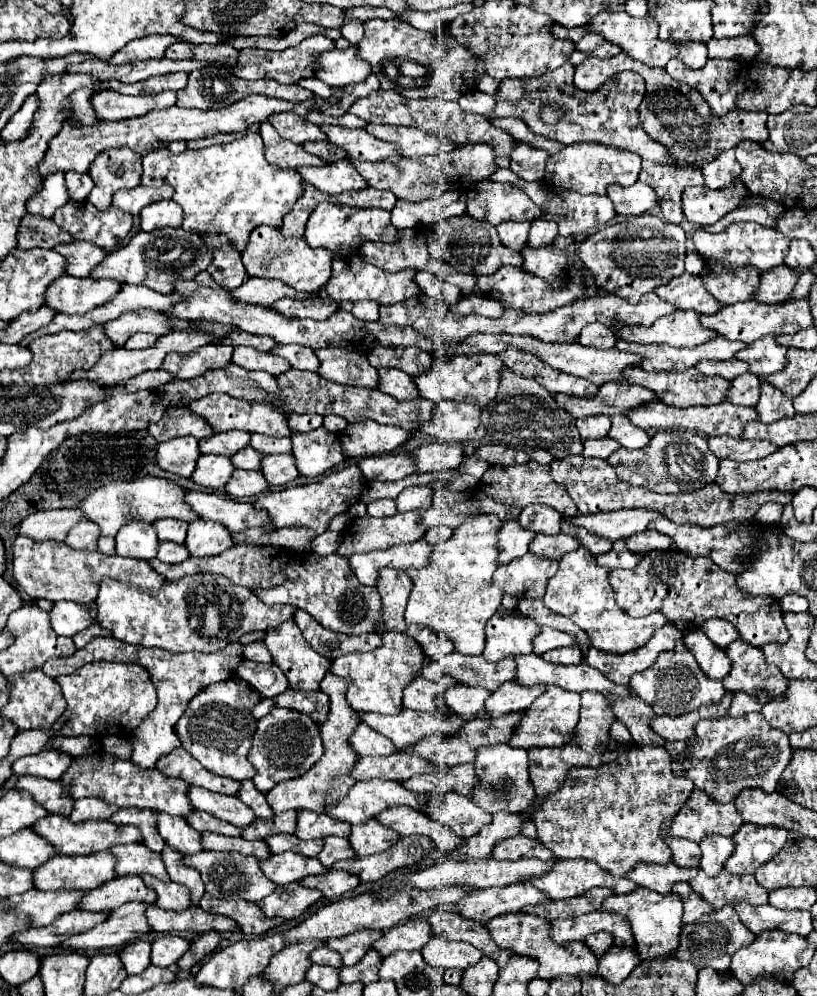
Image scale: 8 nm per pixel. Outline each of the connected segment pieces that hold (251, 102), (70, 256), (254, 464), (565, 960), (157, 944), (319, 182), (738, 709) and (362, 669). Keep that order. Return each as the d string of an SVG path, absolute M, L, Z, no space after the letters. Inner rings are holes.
M371 73L363 83L357 85L345 85L333 89L333 95L329 99L313 97L305 103L289 103L283 99L267 97L267 95L249 95L231 107L225 109L213 109L213 111L197 111L197 109L179 109L179 107L169 107L169 109L159 109L159 111L149 111L147 115L133 117L133 119L123 119L123 121L97 121L93 127L85 127L81 123L63 123L63 129L49 141L49 151L45 153L45 159L39 165L41 175L49 175L53 171L77 171L85 173L89 165L93 163L95 155L99 151L111 149L111 147L131 147L139 155L147 155L159 147L167 147L171 141L177 139L201 139L201 137L211 137L217 133L237 133L245 131L253 123L267 121L271 113L283 113L283 111L295 111L297 115L305 117L309 111L321 111L333 117L341 117L347 113L347 109L353 105L353 101L367 97L371 91L379 89L379 79L375 73Z
M75 241L69 245L57 245L53 249L65 257L65 261L67 261L65 273L73 275L73 277L89 277L89 271L95 265L99 265L107 255L97 245L85 243L85 241Z
M245 447L245 449L241 449L237 455L231 457L231 463L233 463L233 467L237 467L237 469L259 471L261 459L263 459L263 455L257 453L257 451L253 451L253 447Z
M531 913L499 915L497 919L489 921L487 927L501 949L509 949L515 955L533 955L533 959L537 959L543 967L543 975L539 975L541 979L555 979L557 975L577 975L579 971L597 971L597 959L585 943L573 941L573 943L559 945L551 941L551 921L539 915L531 915ZM573 947L579 947L579 949L573 949Z
M163 935L151 943L151 963L157 967L171 967L189 949L189 941L179 935Z
M341 159L337 163L327 163L325 167L297 167L295 169L305 183L317 187L319 191L339 195L351 189L365 189L365 179L357 173L349 159Z
M735 693L733 703L731 703L731 709L729 709L729 715L731 715L731 717L739 717L739 715L743 715L743 713L761 711L761 709L763 709L763 703L759 703L759 701L753 699L751 695Z
M385 633L383 647L371 653L351 653L339 659L333 659L331 671L335 675L351 679L347 689L347 701L357 713L385 713L397 715L403 711L403 689L415 679L423 667L423 651L411 637L403 633Z

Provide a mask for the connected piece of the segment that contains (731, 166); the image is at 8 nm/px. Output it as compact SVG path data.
M725 151L721 153L715 161L711 161L709 165L705 165L701 169L703 177L705 177L705 185L709 189L721 189L721 187L729 187L739 179L741 167L735 159L733 151Z

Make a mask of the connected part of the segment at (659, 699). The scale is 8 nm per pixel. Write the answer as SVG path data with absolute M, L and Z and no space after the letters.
M683 637L677 639L677 643L671 651L661 653L657 657L657 661L653 663L653 667L649 667L647 671L635 673L629 685L633 687L633 691L637 691L637 697L641 697L645 703L649 703L655 711L663 713L665 709L673 707L673 715L689 713L705 703L719 703L721 695L725 693L721 681L713 681L713 679L705 677L705 673L697 665L693 653L689 653L689 649L685 647Z

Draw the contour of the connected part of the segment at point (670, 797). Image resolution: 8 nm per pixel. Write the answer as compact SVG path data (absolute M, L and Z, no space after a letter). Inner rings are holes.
M633 747L619 755L613 763L601 765L597 769L575 769L569 773L565 787L557 791L557 795L549 795L545 799L535 799L533 807L533 823L539 831L539 841L555 853L559 859L589 859L595 861L601 869L623 877L637 863L669 863L669 847L661 843L659 831L665 819L671 819L681 809L681 803L691 795L693 781L687 777L675 777L671 773L671 757L665 749L659 747Z

